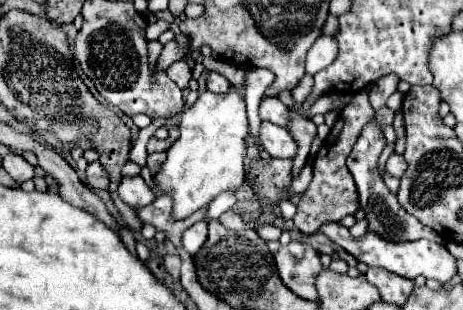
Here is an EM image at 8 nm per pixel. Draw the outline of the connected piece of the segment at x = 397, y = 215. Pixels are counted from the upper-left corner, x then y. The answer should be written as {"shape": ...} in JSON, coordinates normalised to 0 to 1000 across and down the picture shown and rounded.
{"shape":[[[823,345],[814,358],[814,371],[806,377],[806,390],[784,416],[775,455],[767,461],[758,500],[749,506],[749,539],[767,577],[771,597],[771,623],[775,623],[775,661],[788,681],[788,706],[797,719],[797,745],[810,745],[814,758],[827,758],[827,771],[844,771],[844,777],[896,777],[896,771],[935,771],[944,784],[957,784],[957,765],[948,765],[940,745],[931,745],[927,732],[909,726],[892,694],[883,694],[879,681],[870,681],[870,668],[857,648],[857,629],[849,629],[836,597],[827,590],[827,571],[819,558],[819,500],[827,487],[827,474],[836,468],[827,429],[823,429],[823,403],[844,403],[849,397],[853,365],[840,345]]]}

